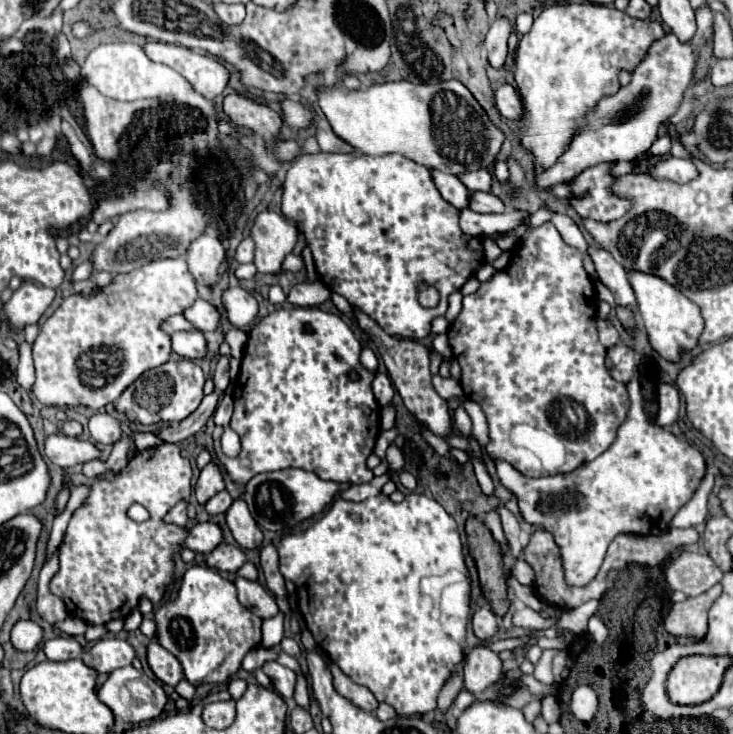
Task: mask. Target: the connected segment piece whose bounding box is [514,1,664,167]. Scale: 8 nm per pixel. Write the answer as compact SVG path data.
M582 1L582 3L544 7L544 11L534 19L532 29L520 37L516 59L514 59L516 85L524 101L524 119L520 121L524 129L522 145L532 153L534 163L538 167L550 167L558 161L562 151L568 147L570 139L584 125L586 111L592 111L602 97L612 95L620 89L618 71L620 69L632 71L644 59L652 41L656 41L662 35L664 29L660 23L632 19L626 13L606 5Z

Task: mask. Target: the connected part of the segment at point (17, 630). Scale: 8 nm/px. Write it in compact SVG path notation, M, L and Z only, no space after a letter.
M20 619L10 631L10 641L14 649L24 653L24 651L34 651L40 645L42 635L44 635L44 629L38 623L30 619Z

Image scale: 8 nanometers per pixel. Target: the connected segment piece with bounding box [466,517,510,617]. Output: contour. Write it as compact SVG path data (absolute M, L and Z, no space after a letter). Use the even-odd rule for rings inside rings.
M468 517L466 535L470 555L474 557L478 567L482 593L488 599L492 611L502 617L508 611L510 601L506 595L506 577L500 545L494 541L490 529L478 517Z

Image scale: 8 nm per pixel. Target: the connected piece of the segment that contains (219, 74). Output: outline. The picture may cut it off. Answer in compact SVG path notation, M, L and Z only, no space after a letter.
M150 41L142 49L146 51L148 59L178 69L178 73L194 87L194 91L207 100L224 93L228 83L228 71L220 61L180 45L160 41Z

